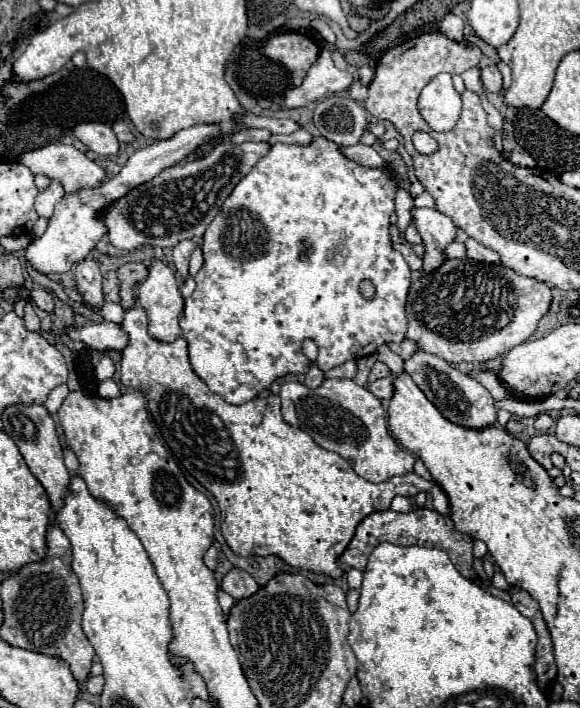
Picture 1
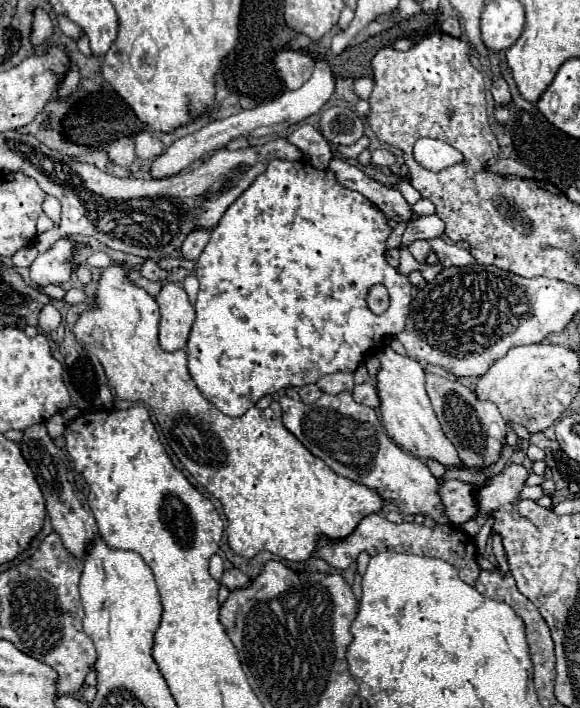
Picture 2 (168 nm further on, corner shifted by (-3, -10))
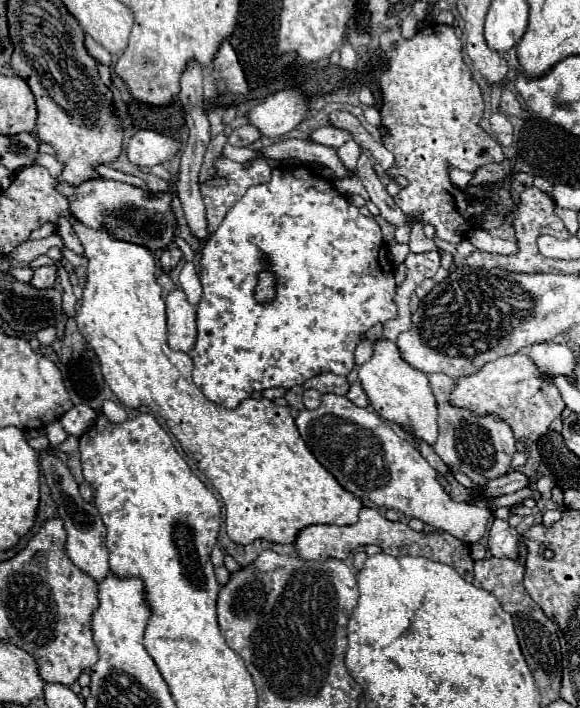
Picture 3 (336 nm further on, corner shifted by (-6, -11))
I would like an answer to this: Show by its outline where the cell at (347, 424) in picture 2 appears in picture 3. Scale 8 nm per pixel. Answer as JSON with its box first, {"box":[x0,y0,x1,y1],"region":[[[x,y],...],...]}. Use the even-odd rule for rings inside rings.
{"box":[295,394,491,544],"region":[[[323,394],[321,406],[317,410],[301,410],[295,424],[319,464],[353,496],[401,510],[411,518],[453,534],[465,544],[475,544],[485,534],[491,510],[483,504],[453,502],[437,482],[437,470],[373,410],[355,406],[347,396]]]}

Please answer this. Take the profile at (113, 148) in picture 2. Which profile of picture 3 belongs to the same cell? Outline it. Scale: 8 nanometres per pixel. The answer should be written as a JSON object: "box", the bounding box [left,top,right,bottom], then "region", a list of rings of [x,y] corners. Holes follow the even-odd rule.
{"box":[127,130,181,168],"region":[[[139,130],[127,144],[127,156],[137,166],[153,168],[173,158],[181,150],[181,142],[155,130]]]}

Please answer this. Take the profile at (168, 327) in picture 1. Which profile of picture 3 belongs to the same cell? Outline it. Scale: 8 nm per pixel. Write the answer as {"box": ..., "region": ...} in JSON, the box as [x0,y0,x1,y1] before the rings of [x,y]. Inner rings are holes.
{"box":[165,290,197,352],"region":[[[173,290],[165,298],[167,302],[167,330],[169,346],[173,350],[189,352],[195,346],[197,326],[195,326],[195,308],[187,302],[183,290]]]}

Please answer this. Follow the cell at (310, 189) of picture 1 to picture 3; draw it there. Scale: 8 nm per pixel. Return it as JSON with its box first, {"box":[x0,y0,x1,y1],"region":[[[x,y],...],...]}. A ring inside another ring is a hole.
{"box":[191,166,397,408],"region":[[[297,166],[297,168],[275,168],[273,178],[267,184],[257,184],[251,186],[245,196],[227,212],[225,220],[217,228],[217,232],[207,240],[203,252],[201,252],[201,286],[203,286],[203,296],[197,304],[197,344],[191,350],[191,358],[195,362],[193,370],[193,382],[201,388],[201,392],[215,404],[225,406],[225,408],[235,408],[241,400],[249,398],[253,392],[263,392],[267,388],[279,386],[279,388],[291,388],[291,386],[301,386],[305,380],[321,374],[321,372],[331,372],[331,374],[341,374],[347,376],[355,362],[353,362],[353,352],[357,344],[361,342],[361,334],[367,332],[373,324],[377,322],[387,322],[397,316],[397,306],[393,302],[397,286],[393,280],[393,268],[387,260],[387,248],[383,244],[381,228],[375,220],[357,220],[359,210],[347,202],[345,196],[337,194],[331,180],[321,178],[319,174]],[[261,256],[269,256],[269,262],[263,262]],[[269,268],[277,276],[277,298],[269,304],[259,304],[255,302],[255,284],[257,284],[257,274]]]}

